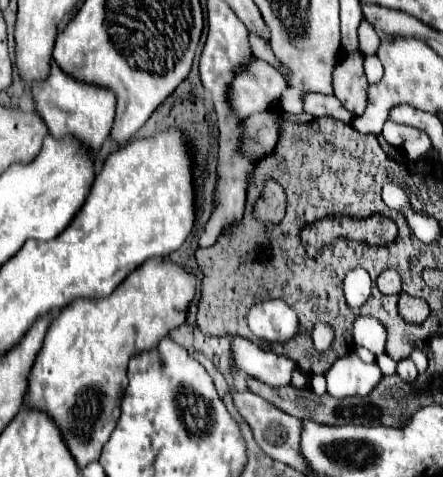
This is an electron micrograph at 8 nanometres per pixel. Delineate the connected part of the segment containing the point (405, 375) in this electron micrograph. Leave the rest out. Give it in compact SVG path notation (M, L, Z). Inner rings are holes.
M402 359L402 361L398 363L398 367L396 367L396 373L398 373L400 379L406 381L406 383L414 383L416 377L418 377L418 371L416 371L412 359Z

